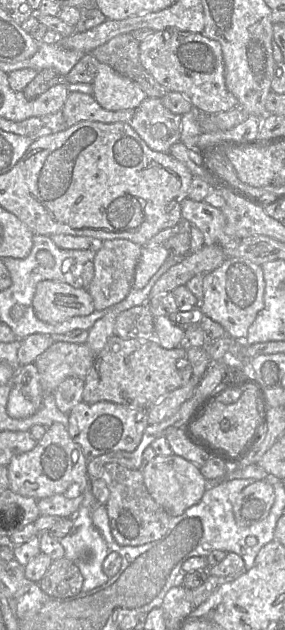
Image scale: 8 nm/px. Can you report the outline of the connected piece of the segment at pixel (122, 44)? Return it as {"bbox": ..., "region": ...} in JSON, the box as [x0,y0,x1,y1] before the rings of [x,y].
{"bbox":[90,33,168,98],"region":[[[131,33],[113,37],[90,53],[100,63],[136,81],[148,97],[162,98],[168,90],[145,70],[139,58],[139,43]]]}

